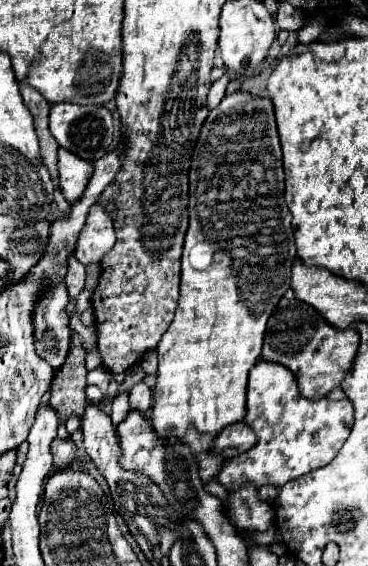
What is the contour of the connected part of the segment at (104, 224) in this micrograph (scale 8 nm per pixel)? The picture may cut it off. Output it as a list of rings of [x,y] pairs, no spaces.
[[[93,205],[87,217],[87,223],[79,235],[79,241],[75,245],[75,257],[83,265],[99,263],[103,255],[113,249],[115,245],[115,229],[113,221],[107,215],[103,205]]]

